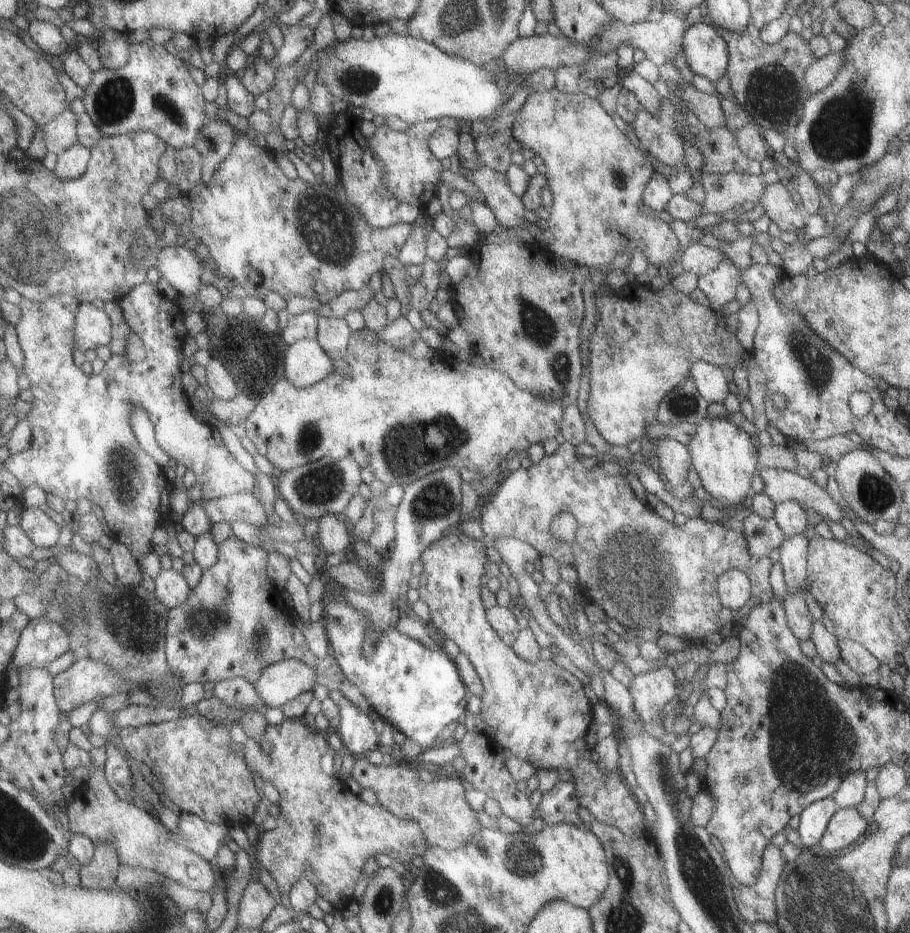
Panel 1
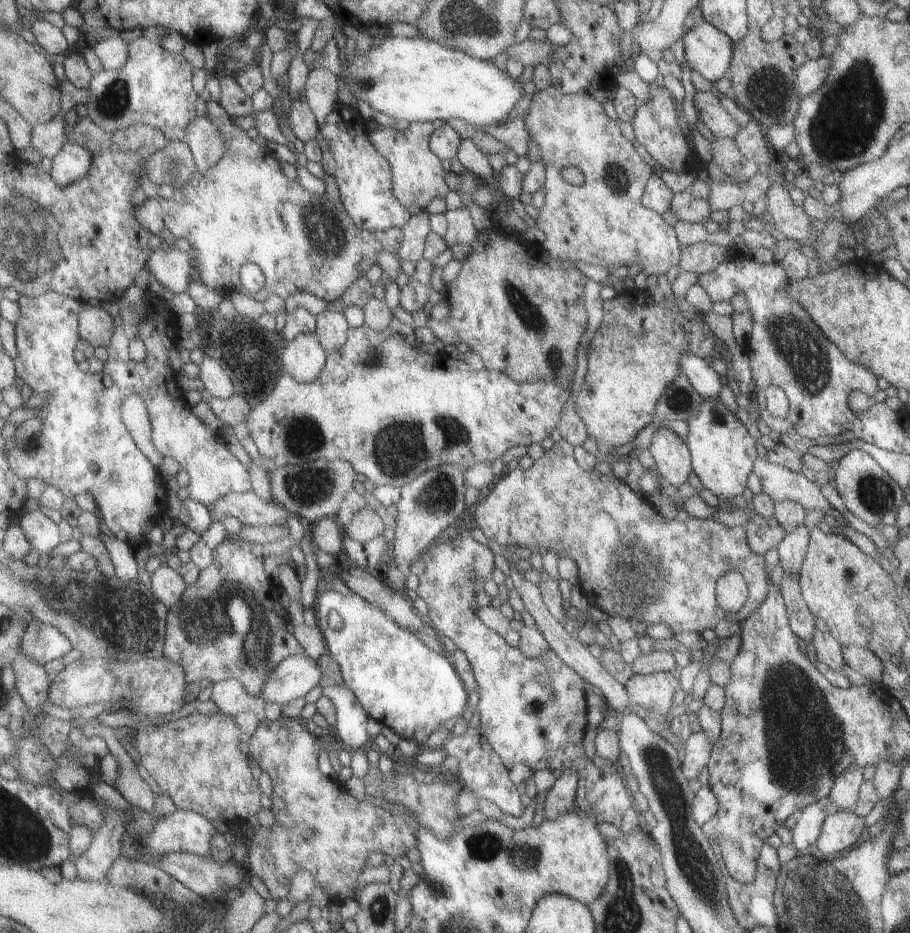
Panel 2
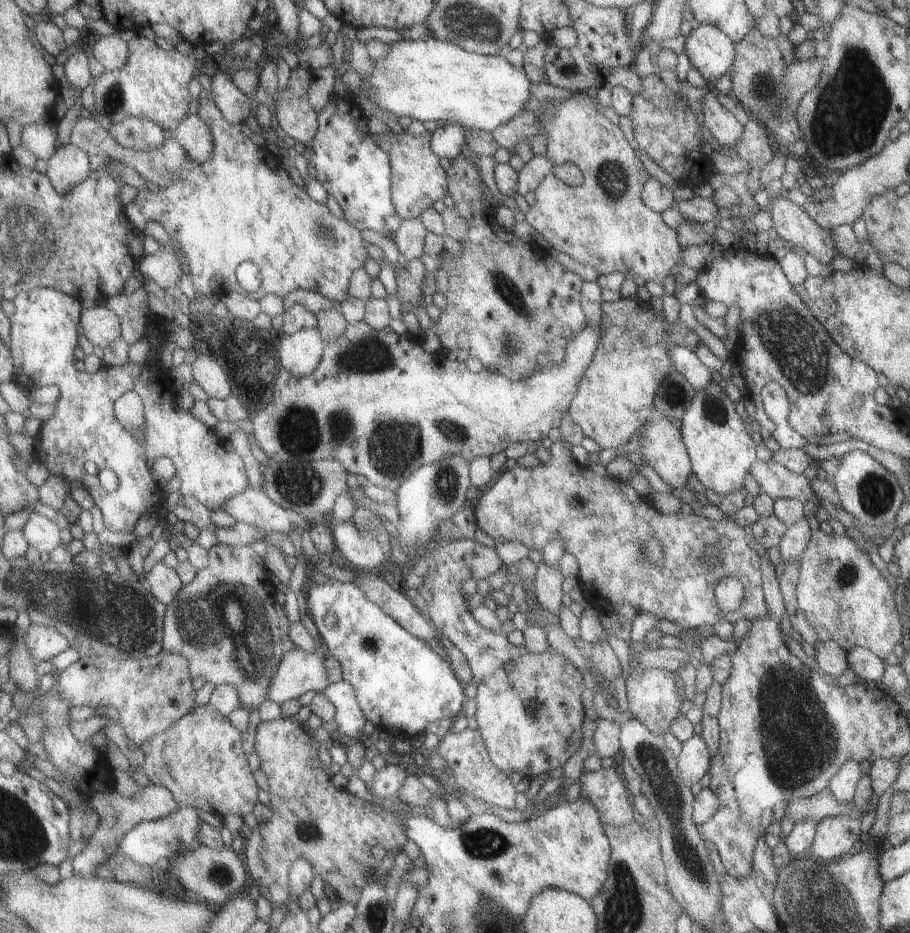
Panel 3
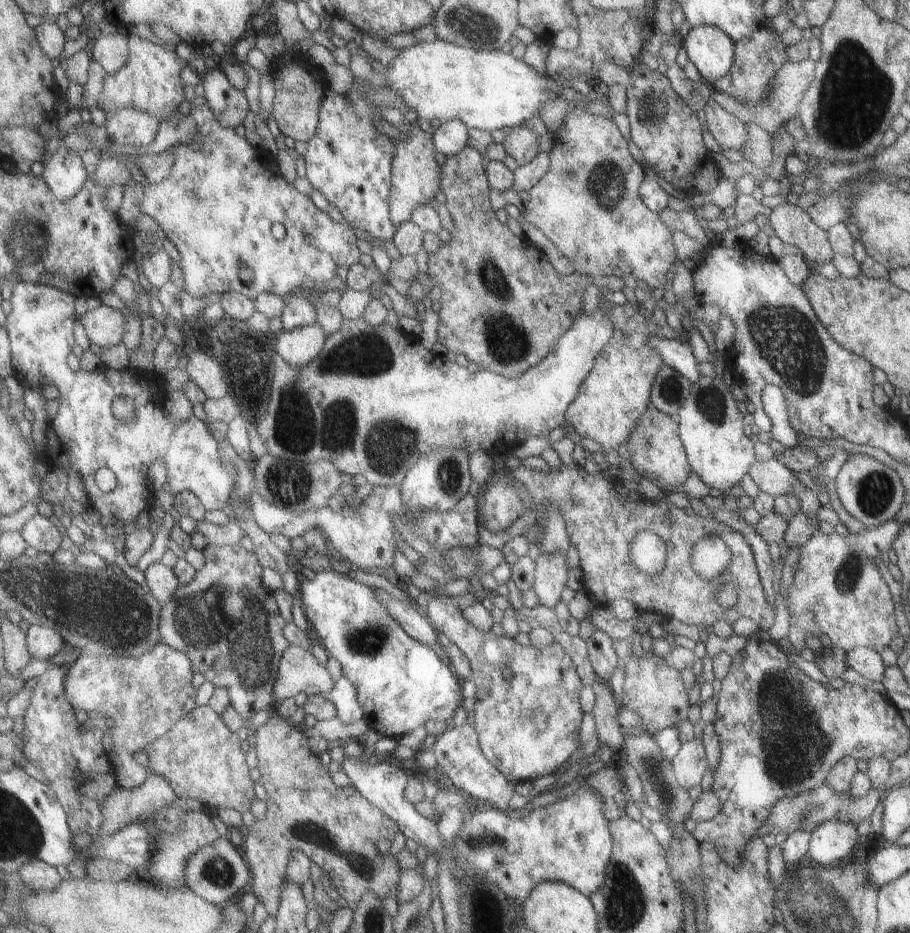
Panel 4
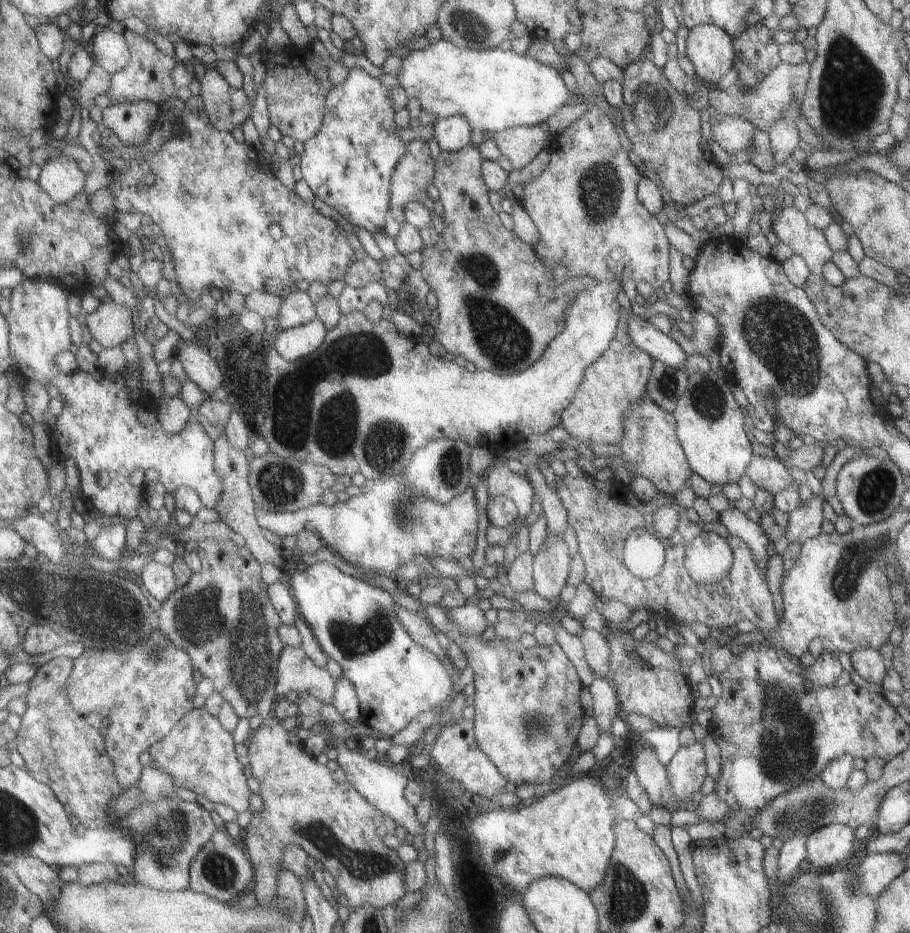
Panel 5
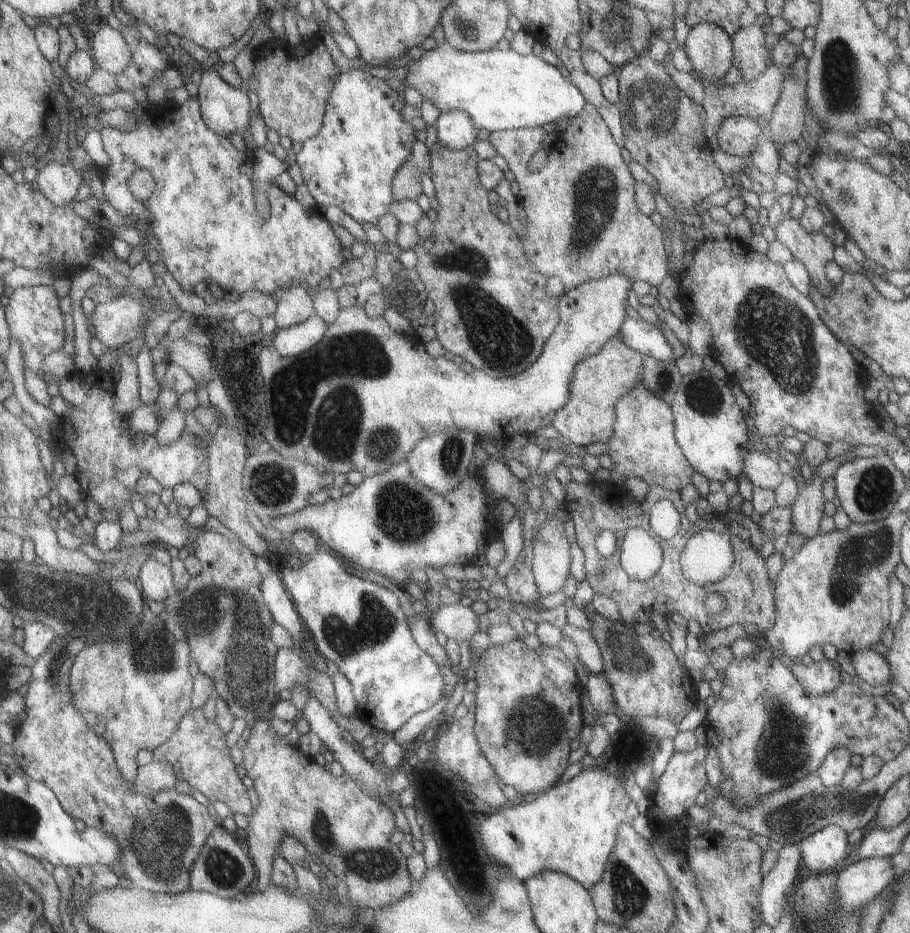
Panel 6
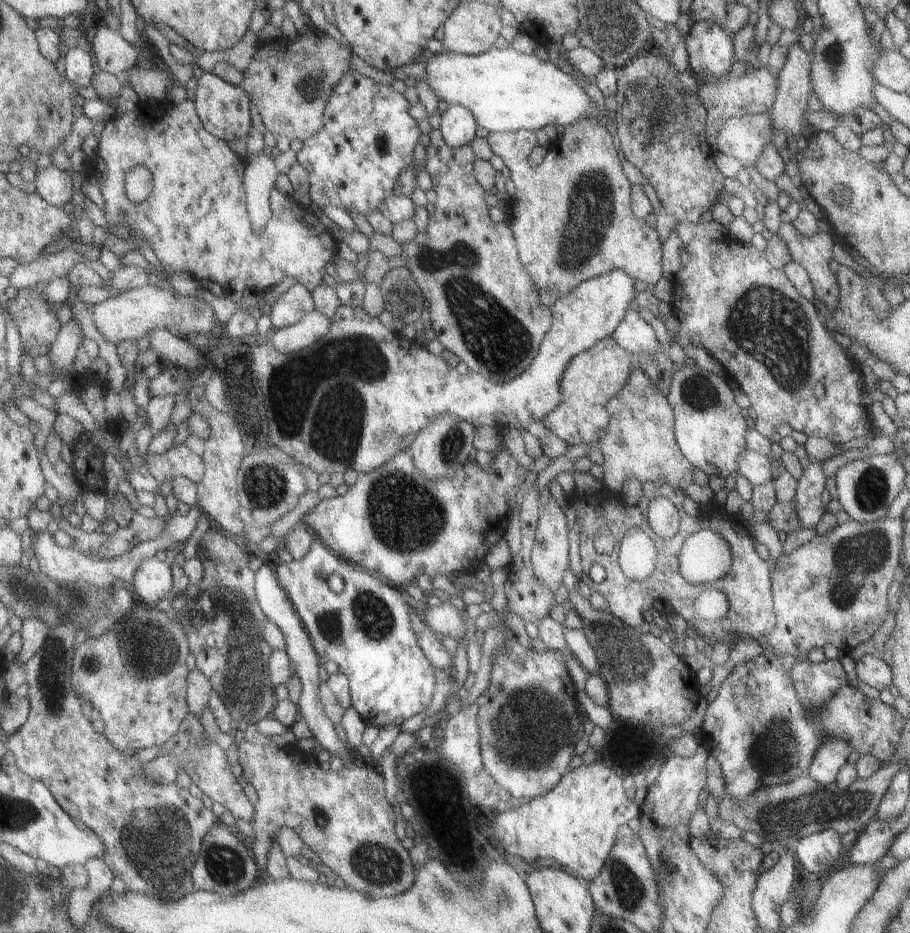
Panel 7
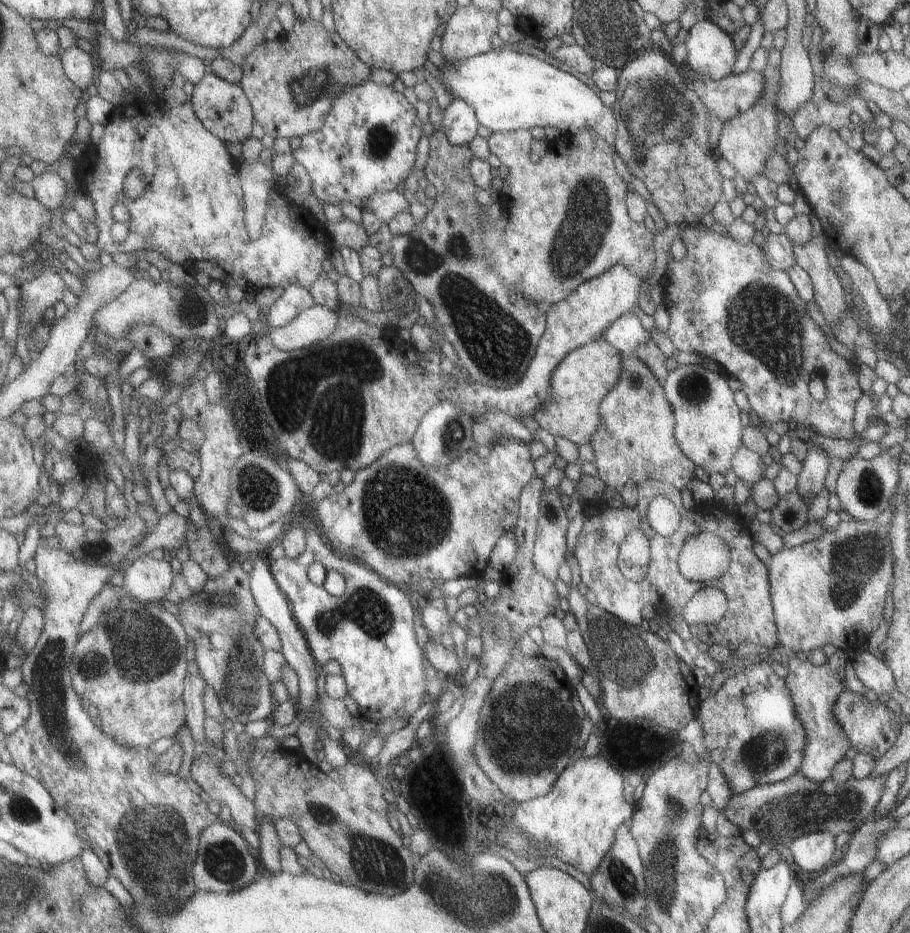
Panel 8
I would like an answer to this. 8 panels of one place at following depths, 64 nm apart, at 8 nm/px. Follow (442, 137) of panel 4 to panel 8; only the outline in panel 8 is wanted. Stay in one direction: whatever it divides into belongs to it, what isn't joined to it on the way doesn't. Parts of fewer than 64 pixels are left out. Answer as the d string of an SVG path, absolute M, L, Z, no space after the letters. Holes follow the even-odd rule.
M454 99L446 110L444 110L444 130L450 140L456 145L468 145L476 136L475 110L472 103L464 99Z

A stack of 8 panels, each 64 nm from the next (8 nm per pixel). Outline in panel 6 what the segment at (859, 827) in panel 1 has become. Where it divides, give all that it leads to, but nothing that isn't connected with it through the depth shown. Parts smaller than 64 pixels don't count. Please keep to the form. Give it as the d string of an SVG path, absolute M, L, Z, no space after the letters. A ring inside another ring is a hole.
M830 825L813 832L799 843L801 860L812 872L830 872L848 862L854 846L848 841L848 831Z

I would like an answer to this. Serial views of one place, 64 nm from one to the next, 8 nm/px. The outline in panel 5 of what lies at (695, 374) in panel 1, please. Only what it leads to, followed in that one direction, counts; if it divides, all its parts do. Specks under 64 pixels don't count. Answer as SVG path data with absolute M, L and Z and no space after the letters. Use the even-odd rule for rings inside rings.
M623 289L616 295L616 301L621 308L624 307L629 311L627 332L634 344L651 354L656 361L683 370L683 364L690 355L680 347L680 343L652 327L648 320L635 315L631 308L631 301Z

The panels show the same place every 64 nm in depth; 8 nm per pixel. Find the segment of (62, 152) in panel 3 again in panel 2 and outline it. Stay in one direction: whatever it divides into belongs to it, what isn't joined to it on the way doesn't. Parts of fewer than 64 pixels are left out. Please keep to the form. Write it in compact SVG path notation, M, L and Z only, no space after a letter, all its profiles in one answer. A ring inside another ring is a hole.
M74 140L64 146L64 150L53 159L52 178L59 186L70 186L92 170L94 156L91 149L80 146Z

